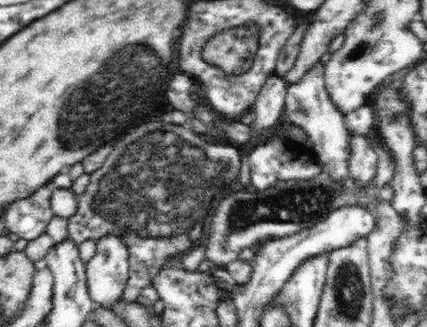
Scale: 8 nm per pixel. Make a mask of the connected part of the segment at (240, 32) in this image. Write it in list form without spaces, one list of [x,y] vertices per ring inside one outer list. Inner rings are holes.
[[[244,24],[214,34],[203,45],[203,60],[232,76],[247,73],[256,57],[258,33],[256,24]]]

